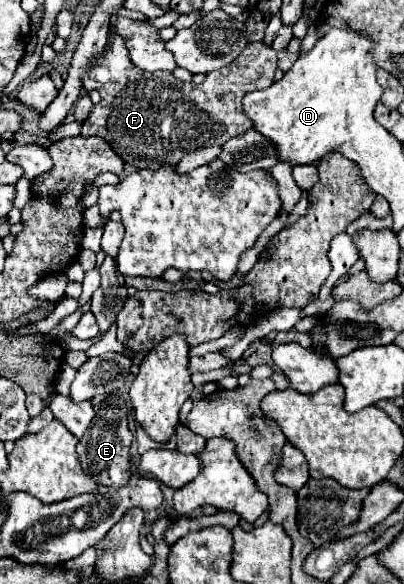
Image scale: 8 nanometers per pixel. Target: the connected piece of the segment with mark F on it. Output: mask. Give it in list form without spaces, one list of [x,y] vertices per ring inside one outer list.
[[[111,36],[107,40],[105,50],[91,60],[91,66],[81,76],[81,82],[87,90],[97,90],[101,94],[99,104],[93,106],[89,118],[83,122],[83,136],[103,136],[105,142],[113,148],[115,154],[123,158],[125,164],[131,164],[135,168],[151,168],[157,170],[163,164],[177,164],[183,154],[223,144],[229,138],[241,136],[251,128],[251,120],[243,114],[241,100],[247,92],[261,90],[273,84],[273,74],[277,70],[277,52],[271,46],[265,46],[263,42],[247,44],[247,48],[227,66],[219,72],[209,72],[203,80],[203,84],[195,86],[193,82],[181,82],[171,72],[143,72],[141,68],[135,68],[127,56],[127,48],[123,38]]]

